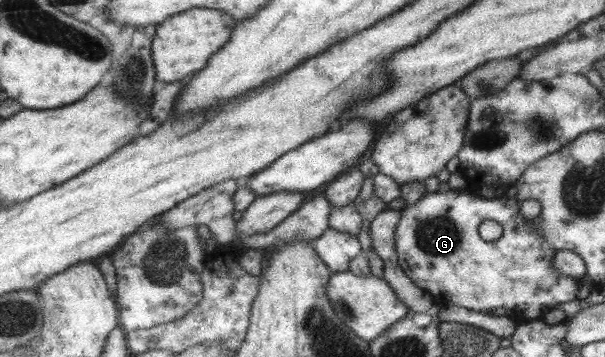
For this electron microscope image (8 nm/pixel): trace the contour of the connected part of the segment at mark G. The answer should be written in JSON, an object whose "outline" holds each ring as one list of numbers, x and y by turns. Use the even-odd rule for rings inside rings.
{"outline":[[448,188,447,190,438,190,436,192,425,193,415,205,407,205,404,209,401,210,401,218,397,229,395,229,395,246,396,253,398,256,398,262,400,267,404,270,404,273,413,281,416,288,423,288,433,295,436,302,439,302,441,307,449,305,462,306,468,308,472,311,487,313,490,308,509,308,509,310,515,310,519,306,527,306,527,304,533,304,533,308,542,308,541,310,547,311,557,304,563,304,563,302,569,302,569,300,575,300,577,298,577,291,579,286,581,286,582,279,575,277,565,276,559,271,555,271,553,267,553,258,555,258,555,249,539,235,531,229,529,223,525,223,523,215,519,213,520,204,517,201,516,197,508,197,506,195,495,198,494,196,488,197,484,192,484,197,475,198,471,196,470,193,467,193,466,190,456,191],[484,220,495,220,499,222,503,227,503,233,501,237,495,241,487,242,481,239,479,235,479,225]]}

